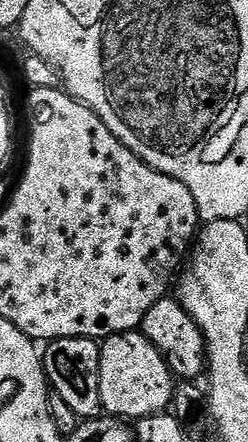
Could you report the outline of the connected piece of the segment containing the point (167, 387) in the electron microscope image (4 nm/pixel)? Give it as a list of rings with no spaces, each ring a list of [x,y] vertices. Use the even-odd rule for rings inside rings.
[[[141,332],[114,334],[102,339],[101,352],[101,404],[108,415],[123,420],[148,418],[150,414],[162,414],[172,405],[177,379],[167,366],[161,352]]]

